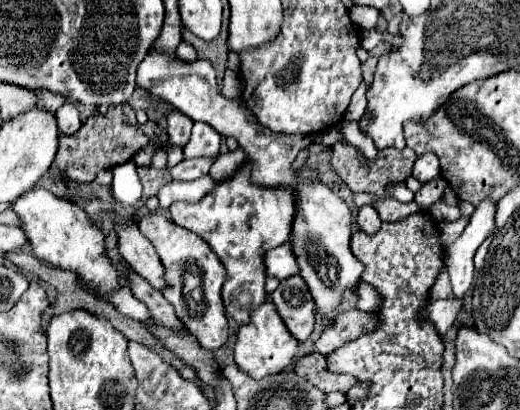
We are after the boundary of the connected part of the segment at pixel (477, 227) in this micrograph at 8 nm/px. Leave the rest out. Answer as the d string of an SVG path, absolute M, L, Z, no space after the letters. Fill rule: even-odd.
M482 201L474 209L474 215L470 217L470 223L462 231L462 235L452 245L446 247L444 263L448 267L452 291L456 299L460 299L472 285L472 277L474 277L472 259L476 249L494 229L494 211L496 205L492 201Z

